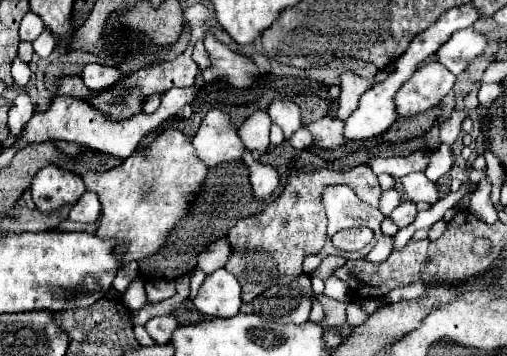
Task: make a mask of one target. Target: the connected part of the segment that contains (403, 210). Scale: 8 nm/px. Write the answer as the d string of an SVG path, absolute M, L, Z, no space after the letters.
M409 200L401 202L401 204L389 214L389 218L395 222L397 228L409 226L409 224L415 220L415 216L417 216L417 208L415 208L415 204L409 202Z

